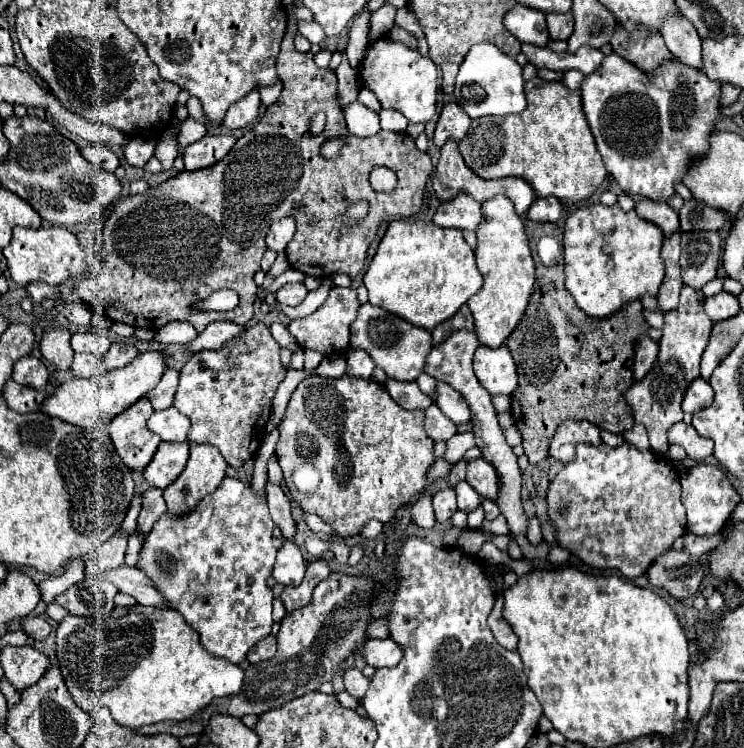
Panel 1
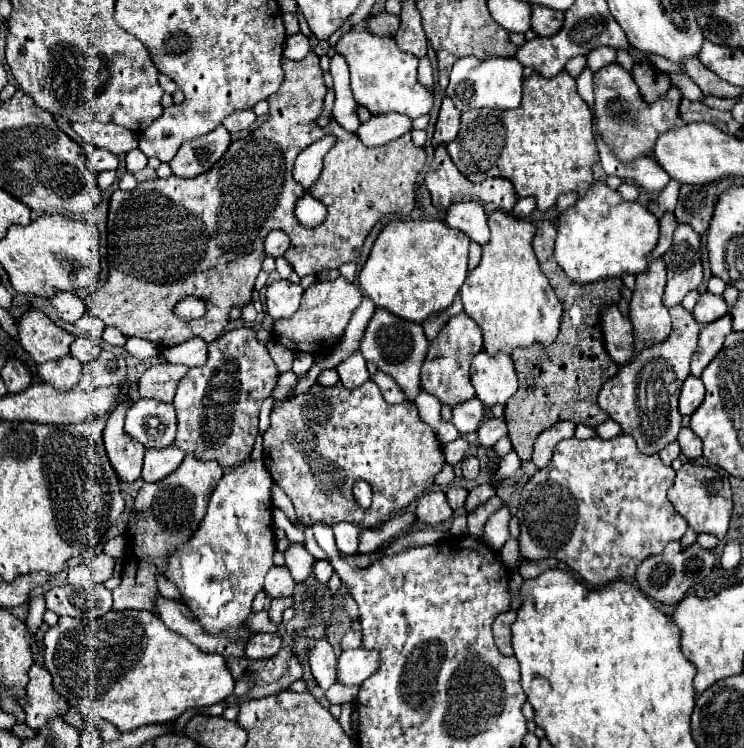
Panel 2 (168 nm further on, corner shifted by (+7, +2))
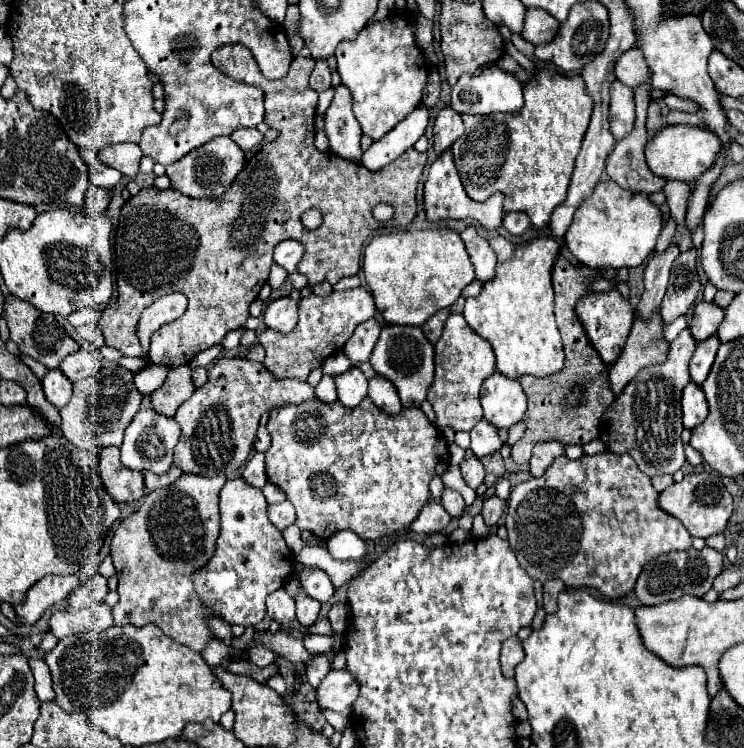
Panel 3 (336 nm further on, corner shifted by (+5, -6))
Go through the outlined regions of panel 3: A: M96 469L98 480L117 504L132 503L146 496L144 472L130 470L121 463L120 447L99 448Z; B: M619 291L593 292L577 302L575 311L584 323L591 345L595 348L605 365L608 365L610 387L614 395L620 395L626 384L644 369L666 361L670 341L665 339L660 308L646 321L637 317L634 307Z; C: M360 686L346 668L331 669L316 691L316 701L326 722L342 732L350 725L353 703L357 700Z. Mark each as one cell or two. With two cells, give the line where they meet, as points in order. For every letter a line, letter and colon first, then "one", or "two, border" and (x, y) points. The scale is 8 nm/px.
A: one
B: two, border (636, 316), (632, 320), (632, 325), (622, 350), (612, 364), (608, 366)
C: two, border (322, 709), (332, 709), (348, 717)

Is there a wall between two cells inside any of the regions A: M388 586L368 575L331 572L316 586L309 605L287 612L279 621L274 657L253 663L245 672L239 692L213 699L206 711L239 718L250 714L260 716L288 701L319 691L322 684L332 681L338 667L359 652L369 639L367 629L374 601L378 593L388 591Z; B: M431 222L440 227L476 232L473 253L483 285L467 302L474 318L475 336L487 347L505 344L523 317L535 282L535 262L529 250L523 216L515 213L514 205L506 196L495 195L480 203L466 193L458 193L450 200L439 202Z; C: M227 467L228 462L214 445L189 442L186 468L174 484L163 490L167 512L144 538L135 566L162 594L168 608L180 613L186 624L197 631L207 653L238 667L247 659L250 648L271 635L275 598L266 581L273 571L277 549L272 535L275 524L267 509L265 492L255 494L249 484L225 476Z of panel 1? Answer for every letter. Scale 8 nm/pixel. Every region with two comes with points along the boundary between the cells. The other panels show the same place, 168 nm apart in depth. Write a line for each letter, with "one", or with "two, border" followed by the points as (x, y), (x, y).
A: one
B: two, border (481, 203), (482, 219), (475, 228), (475, 231)
C: two, border (224, 475), (214, 490), (206, 494), (187, 512), (182, 514), (167, 512)

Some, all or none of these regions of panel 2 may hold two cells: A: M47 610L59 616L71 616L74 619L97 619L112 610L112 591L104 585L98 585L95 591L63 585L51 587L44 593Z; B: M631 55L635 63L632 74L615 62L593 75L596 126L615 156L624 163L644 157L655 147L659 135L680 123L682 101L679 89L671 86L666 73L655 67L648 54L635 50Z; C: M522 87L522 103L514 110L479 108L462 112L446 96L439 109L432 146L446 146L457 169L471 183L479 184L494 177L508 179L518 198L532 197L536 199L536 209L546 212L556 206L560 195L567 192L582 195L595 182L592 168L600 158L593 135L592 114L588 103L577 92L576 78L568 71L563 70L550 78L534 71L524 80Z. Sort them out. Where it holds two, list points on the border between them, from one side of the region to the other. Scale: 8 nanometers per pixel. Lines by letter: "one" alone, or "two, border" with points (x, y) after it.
A: one
B: two, border (632, 74), (632, 79), (637, 85), (640, 94), (648, 102), (662, 97), (672, 87)
C: two, border (462, 112), (459, 116), (457, 134), (453, 140), (445, 145)

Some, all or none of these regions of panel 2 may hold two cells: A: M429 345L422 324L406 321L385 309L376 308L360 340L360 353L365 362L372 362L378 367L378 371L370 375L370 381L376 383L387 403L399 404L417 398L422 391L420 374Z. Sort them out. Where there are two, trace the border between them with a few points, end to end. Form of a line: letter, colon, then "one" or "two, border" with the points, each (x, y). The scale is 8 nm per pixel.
A: two, border (378, 371), (386, 372), (398, 385), (406, 399)

